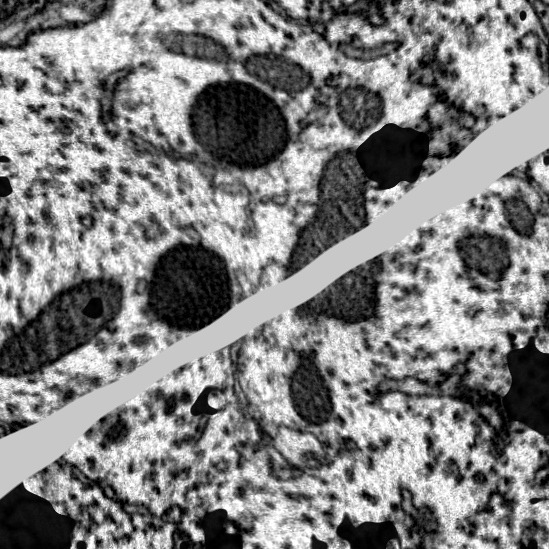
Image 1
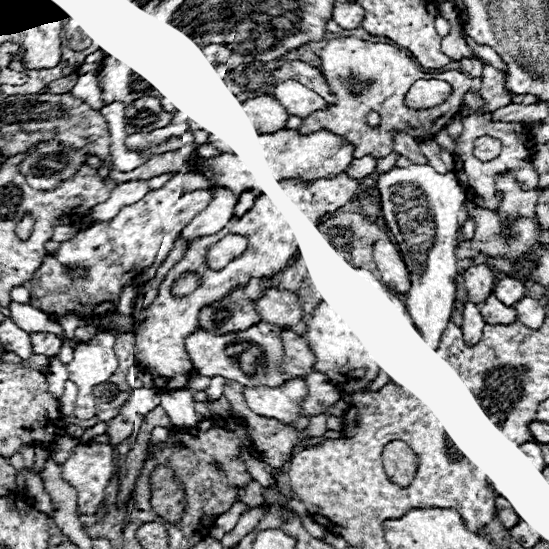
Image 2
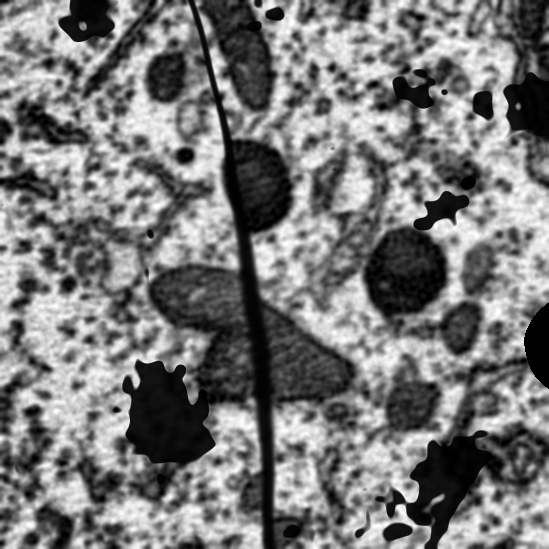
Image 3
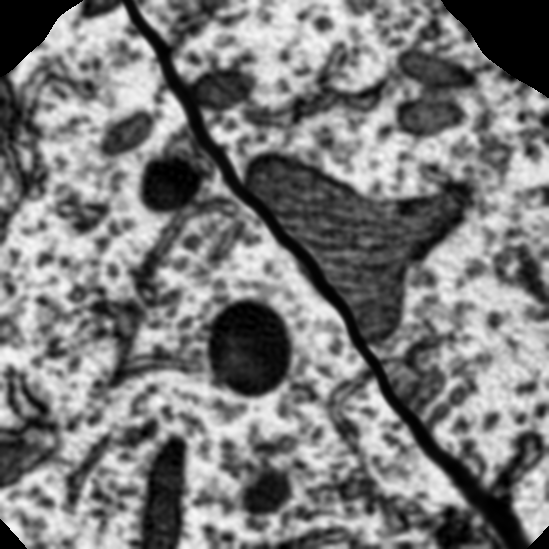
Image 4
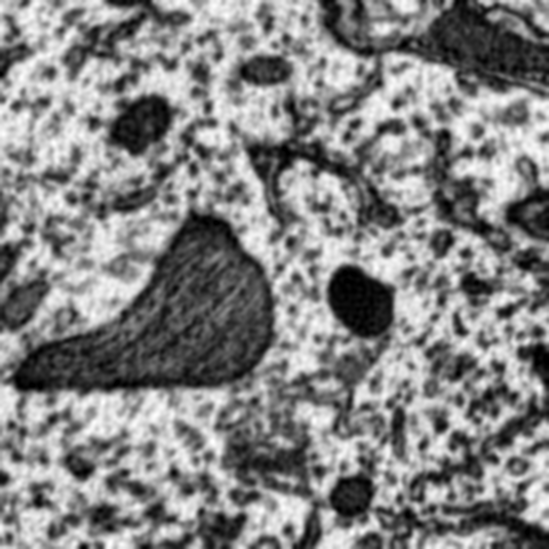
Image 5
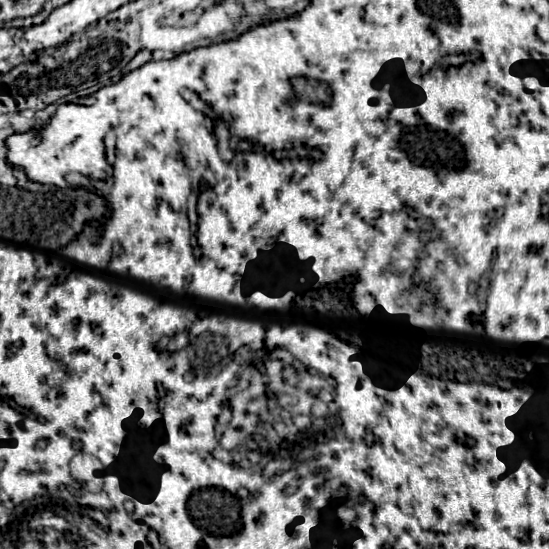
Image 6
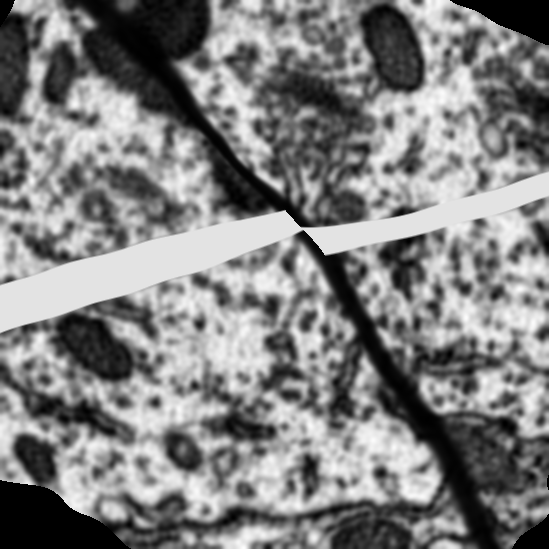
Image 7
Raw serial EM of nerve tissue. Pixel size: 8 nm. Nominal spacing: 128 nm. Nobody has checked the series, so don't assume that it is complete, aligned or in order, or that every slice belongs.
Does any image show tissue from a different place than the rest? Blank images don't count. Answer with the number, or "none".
2

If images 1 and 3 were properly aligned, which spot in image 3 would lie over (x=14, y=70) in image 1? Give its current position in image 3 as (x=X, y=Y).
(x=497, y=68)

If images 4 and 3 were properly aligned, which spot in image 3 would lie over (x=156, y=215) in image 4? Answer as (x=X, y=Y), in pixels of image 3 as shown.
(x=399, y=241)

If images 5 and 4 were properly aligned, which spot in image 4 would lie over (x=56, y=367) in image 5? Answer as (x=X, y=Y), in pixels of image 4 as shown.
(x=475, y=193)

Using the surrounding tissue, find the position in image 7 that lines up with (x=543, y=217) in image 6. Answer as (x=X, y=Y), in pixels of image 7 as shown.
(x=4, y=230)

